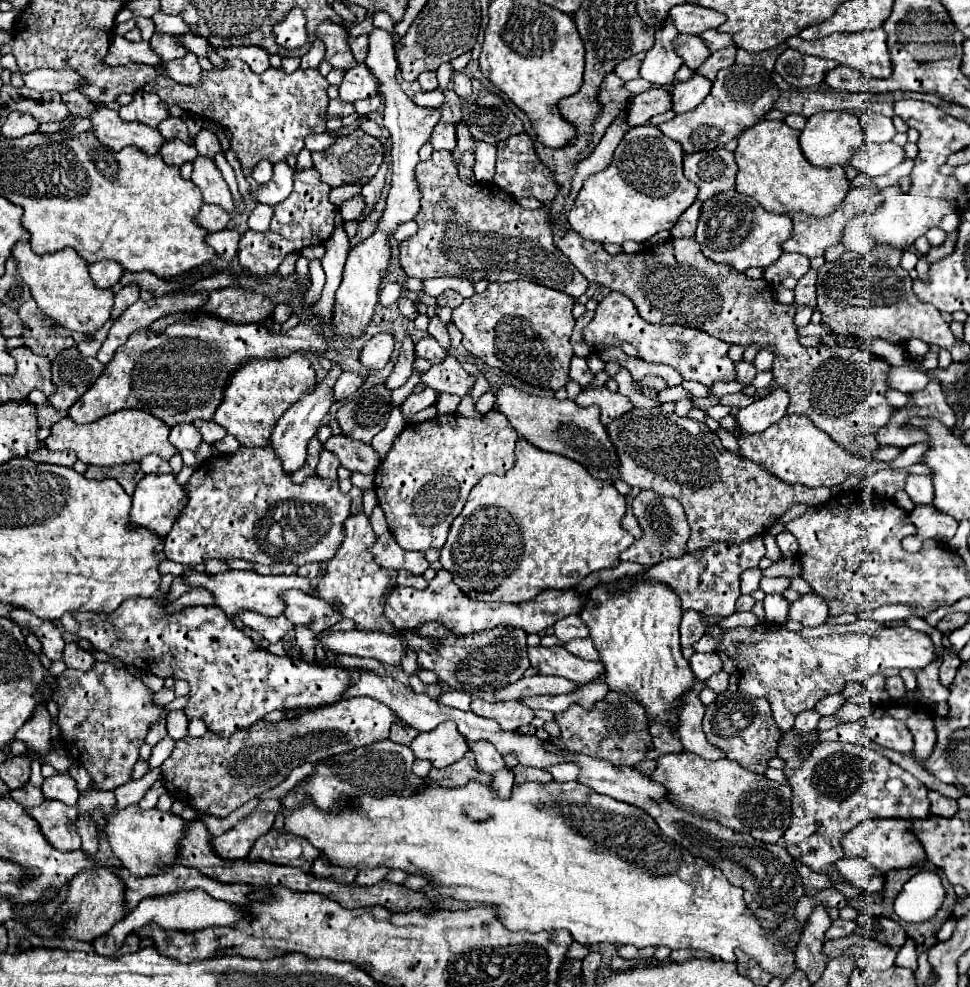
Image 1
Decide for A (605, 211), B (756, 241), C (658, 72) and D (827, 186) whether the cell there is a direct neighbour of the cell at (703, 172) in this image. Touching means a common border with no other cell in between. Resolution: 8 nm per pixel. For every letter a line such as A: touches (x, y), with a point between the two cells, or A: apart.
A: touches (687, 177)
B: touches (718, 193)
C: apart
D: touches (736, 170)

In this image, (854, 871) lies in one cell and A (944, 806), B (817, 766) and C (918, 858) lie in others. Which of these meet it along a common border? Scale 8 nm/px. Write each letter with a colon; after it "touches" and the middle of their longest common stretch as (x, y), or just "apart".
A: apart
B: touches (837, 870)
C: touches (868, 860)

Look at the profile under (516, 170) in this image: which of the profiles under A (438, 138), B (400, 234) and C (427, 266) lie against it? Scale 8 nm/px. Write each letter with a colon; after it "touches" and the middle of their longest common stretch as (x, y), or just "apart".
A: apart
B: apart
C: touches (503, 190)

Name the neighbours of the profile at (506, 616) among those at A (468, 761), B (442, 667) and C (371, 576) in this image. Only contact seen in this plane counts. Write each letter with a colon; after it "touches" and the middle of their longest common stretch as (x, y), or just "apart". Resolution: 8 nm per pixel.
A: apart
B: touches (471, 632)
C: touches (383, 610)

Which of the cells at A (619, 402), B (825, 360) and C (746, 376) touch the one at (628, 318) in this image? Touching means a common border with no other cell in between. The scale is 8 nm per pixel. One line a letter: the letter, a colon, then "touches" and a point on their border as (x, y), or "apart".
A: apart
B: touches (666, 323)
C: touches (735, 371)

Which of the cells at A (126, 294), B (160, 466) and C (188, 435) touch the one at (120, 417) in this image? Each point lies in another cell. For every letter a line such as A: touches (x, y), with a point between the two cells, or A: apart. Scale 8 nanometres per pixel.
A: apart
B: touches (155, 455)
C: touches (171, 442)

